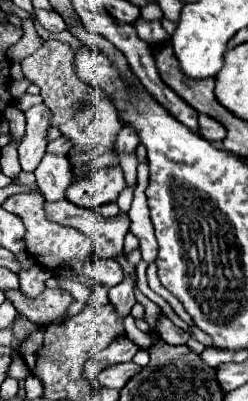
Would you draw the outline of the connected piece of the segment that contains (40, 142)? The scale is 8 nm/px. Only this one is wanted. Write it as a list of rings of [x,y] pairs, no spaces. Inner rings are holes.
[[[36,104],[28,108],[26,112],[26,134],[22,138],[22,144],[18,146],[18,158],[24,172],[34,172],[34,168],[40,164],[40,158],[46,152],[46,134],[50,128],[52,112],[46,104]]]

